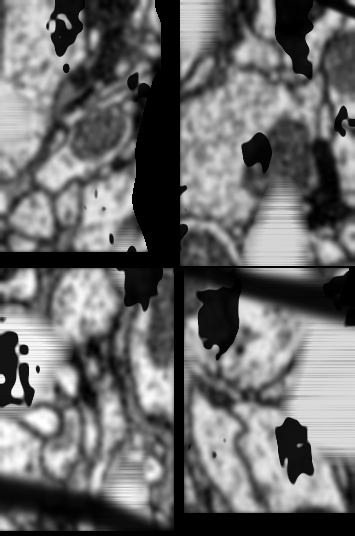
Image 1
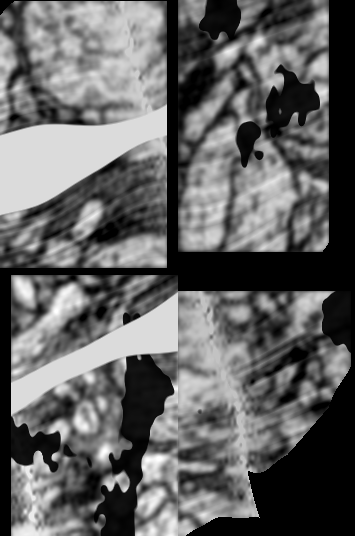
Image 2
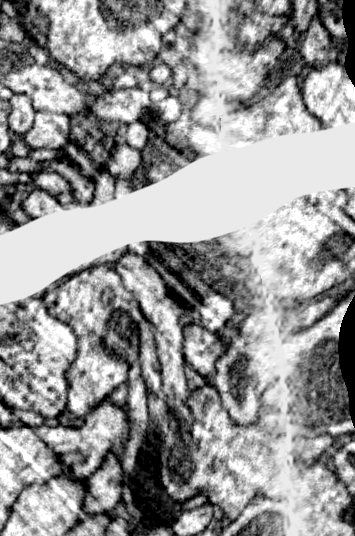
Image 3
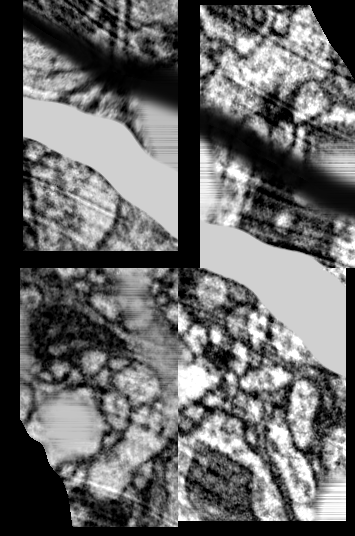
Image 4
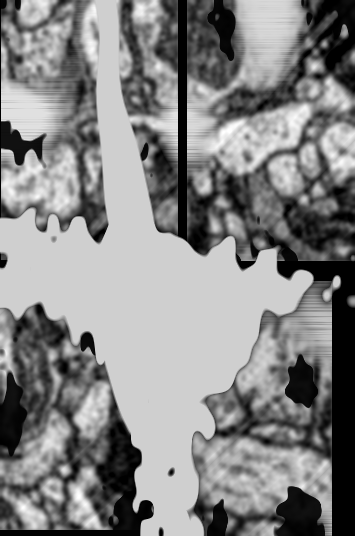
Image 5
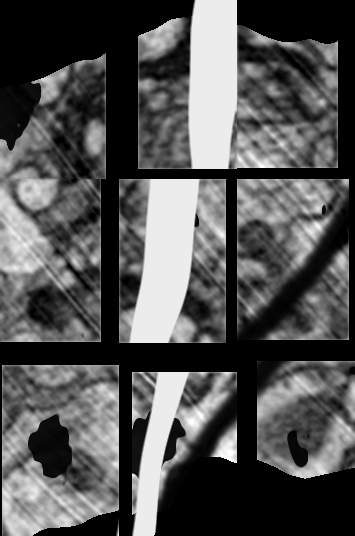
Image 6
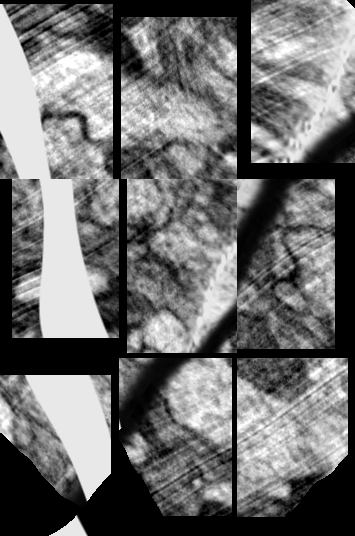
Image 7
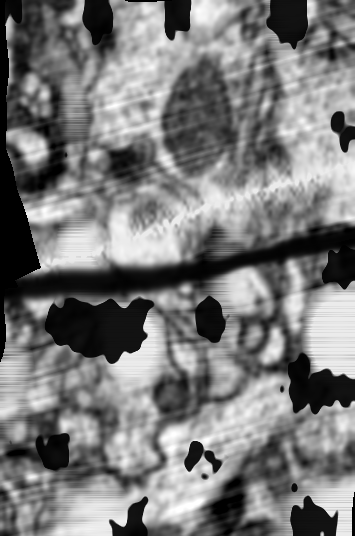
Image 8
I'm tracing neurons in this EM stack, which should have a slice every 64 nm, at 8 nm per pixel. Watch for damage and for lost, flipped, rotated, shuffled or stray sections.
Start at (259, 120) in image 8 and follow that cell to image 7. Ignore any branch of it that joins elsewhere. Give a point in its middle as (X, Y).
(314, 327)

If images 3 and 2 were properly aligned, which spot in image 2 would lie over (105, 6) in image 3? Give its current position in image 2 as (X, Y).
(177, 377)

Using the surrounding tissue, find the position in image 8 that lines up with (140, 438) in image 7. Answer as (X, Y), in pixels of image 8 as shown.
(48, 96)

